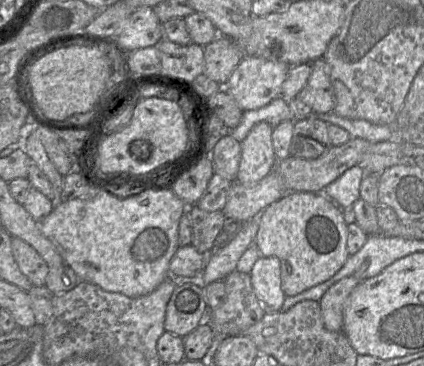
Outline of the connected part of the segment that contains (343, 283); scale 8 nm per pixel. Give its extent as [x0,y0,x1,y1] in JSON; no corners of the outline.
[319,277,357,331]

